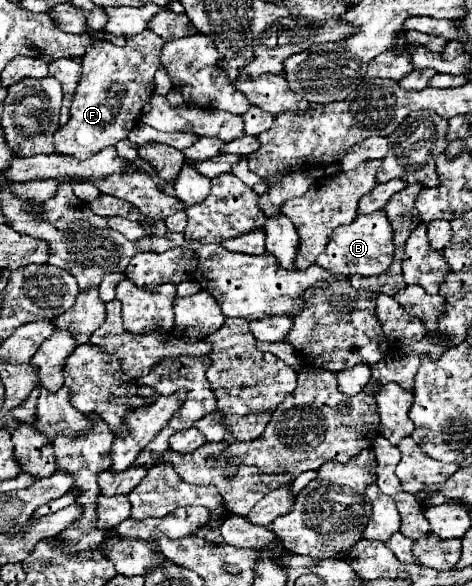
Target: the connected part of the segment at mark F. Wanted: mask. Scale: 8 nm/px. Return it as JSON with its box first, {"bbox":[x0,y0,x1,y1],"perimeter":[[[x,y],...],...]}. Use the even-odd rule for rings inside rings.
{"bbox":[54,32,164,158],"perimeter":[[[140,32],[126,36],[126,44],[120,48],[106,38],[94,38],[82,56],[82,76],[72,98],[70,120],[60,126],[54,134],[56,152],[70,154],[76,158],[88,158],[102,148],[116,146],[120,140],[128,138],[134,126],[140,122],[140,110],[154,94],[154,74],[160,68],[158,54],[164,46],[164,40],[154,32]],[[112,84],[122,84],[124,96],[108,96]]]}

